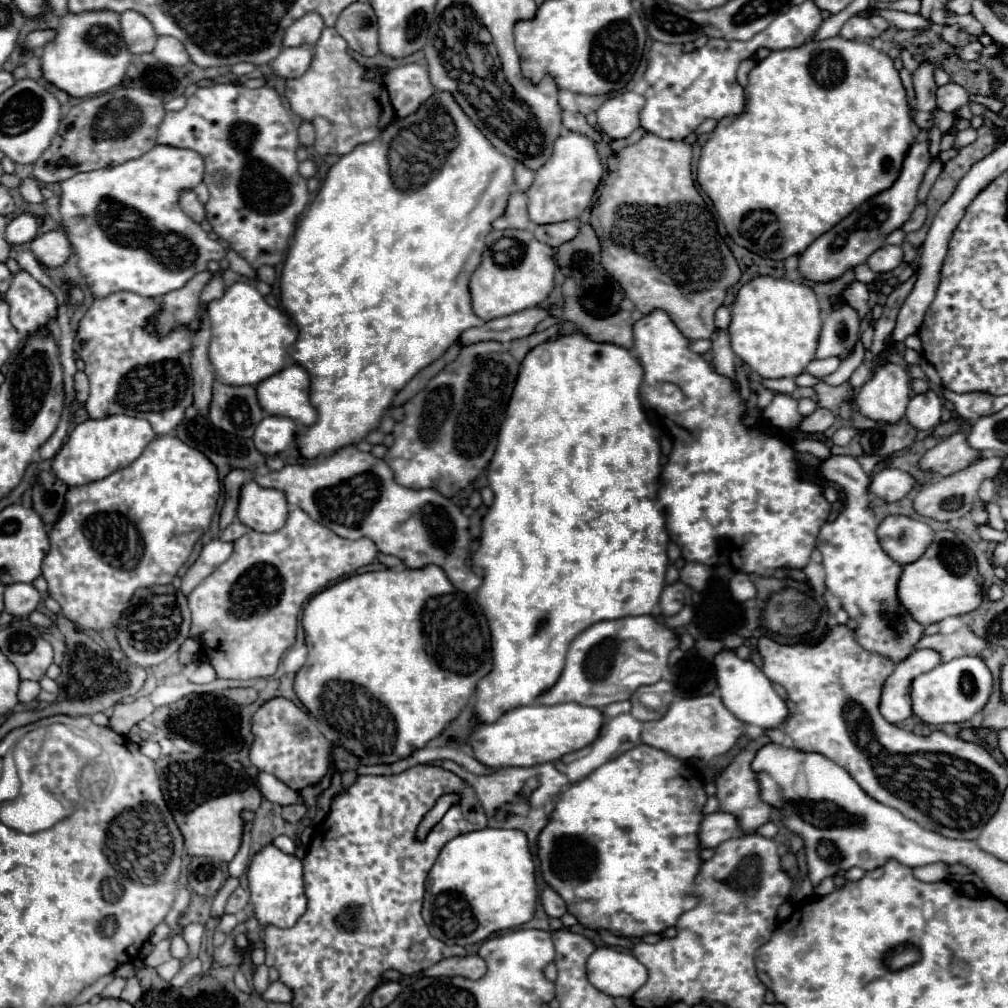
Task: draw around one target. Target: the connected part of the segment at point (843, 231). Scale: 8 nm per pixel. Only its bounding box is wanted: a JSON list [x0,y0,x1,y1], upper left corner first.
[799,131,929,283]

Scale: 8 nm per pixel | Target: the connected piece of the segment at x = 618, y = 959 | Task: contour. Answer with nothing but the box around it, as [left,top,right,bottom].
[587,947,647,997]

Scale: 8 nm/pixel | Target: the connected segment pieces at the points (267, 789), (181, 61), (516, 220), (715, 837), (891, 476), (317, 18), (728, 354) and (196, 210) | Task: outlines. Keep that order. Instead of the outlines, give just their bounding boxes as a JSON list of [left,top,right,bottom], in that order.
[[259,773,303,805],[153,37,189,65],[493,191,531,229],[699,813,739,849],[869,469,917,501],[283,13,325,47],[713,331,735,381],[179,189,205,223]]

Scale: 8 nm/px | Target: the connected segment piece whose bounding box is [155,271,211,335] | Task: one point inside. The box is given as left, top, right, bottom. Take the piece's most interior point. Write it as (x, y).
(179, 307)

